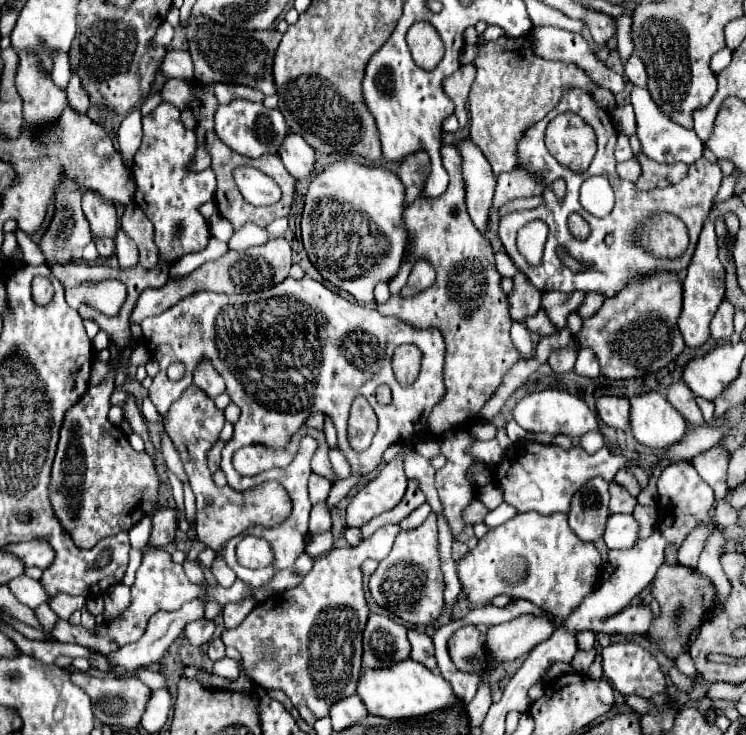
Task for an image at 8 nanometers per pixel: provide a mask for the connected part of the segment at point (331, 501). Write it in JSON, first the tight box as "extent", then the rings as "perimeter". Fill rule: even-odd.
{"extent":[325,474,363,508],"perimeter":[[[351,474],[351,476],[345,478],[345,480],[337,480],[337,482],[331,486],[331,492],[329,492],[327,500],[325,500],[327,508],[333,508],[337,502],[341,502],[341,500],[349,494],[349,490],[351,490],[353,486],[357,486],[361,480],[363,480],[363,476],[355,476],[355,474]]]}

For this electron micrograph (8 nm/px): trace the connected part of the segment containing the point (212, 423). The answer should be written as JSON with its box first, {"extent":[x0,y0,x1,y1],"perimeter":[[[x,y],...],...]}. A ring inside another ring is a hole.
{"extent":[165,386,293,550],"perimeter":[[[189,386],[181,394],[181,398],[171,404],[169,414],[165,416],[165,432],[173,440],[175,448],[179,450],[179,454],[183,458],[191,490],[195,492],[195,498],[197,498],[197,526],[195,526],[197,538],[211,550],[219,550],[219,546],[223,546],[223,542],[245,532],[251,526],[281,524],[283,520],[289,518],[289,514],[293,510],[287,490],[275,480],[263,482],[263,484],[253,486],[251,490],[243,490],[243,492],[233,490],[229,486],[219,488],[213,482],[211,470],[207,466],[207,452],[219,440],[223,422],[225,422],[223,412],[217,410],[213,400],[207,394],[203,394],[203,390],[199,390],[197,386]]]}

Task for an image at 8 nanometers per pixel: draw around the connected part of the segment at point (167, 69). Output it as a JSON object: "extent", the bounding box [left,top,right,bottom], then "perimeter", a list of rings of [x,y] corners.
{"extent":[159,50,193,80],"perimeter":[[[173,50],[165,54],[165,60],[159,66],[159,72],[165,72],[167,78],[179,80],[193,80],[193,62],[187,52]]]}

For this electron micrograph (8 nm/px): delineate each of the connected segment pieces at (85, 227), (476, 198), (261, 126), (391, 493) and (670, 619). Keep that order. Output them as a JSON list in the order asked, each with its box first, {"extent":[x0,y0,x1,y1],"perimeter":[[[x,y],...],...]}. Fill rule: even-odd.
[{"extent":[39,182,91,264],"perimeter":[[[65,182],[65,186],[59,190],[59,194],[55,198],[55,216],[51,218],[51,224],[49,224],[47,232],[43,234],[39,248],[47,256],[49,264],[51,262],[69,262],[73,258],[81,258],[81,252],[89,242],[91,242],[91,230],[89,230],[89,222],[81,210],[81,192],[77,190],[77,186],[73,182]]]},{"extent":[455,136,497,232],"perimeter":[[[471,136],[459,138],[455,142],[455,148],[461,154],[461,168],[463,168],[463,180],[465,180],[465,208],[473,224],[481,232],[485,232],[487,210],[493,200],[497,176],[493,174],[487,158],[479,150],[479,146],[471,140]]]},{"extent":[215,98,289,158],"perimeter":[[[235,98],[231,104],[219,104],[215,112],[215,134],[233,150],[237,150],[243,156],[257,158],[261,154],[275,154],[287,136],[289,128],[285,124],[283,114],[273,108],[265,108],[259,102],[251,102],[245,98]]]},{"extent":[347,448,409,528],"perimeter":[[[403,448],[401,454],[383,466],[377,478],[363,486],[347,506],[347,526],[361,528],[373,516],[379,516],[395,508],[407,488],[407,476],[403,472],[403,456],[409,448]]]},{"extent":[649,566,713,658],"perimeter":[[[661,566],[653,580],[651,594],[659,602],[661,614],[651,624],[649,634],[657,640],[659,648],[669,658],[675,658],[681,652],[687,652],[691,642],[697,638],[701,618],[703,618],[703,608],[711,602],[713,590],[711,590],[711,586],[707,586],[707,580],[697,570],[691,570],[685,566]]]}]

